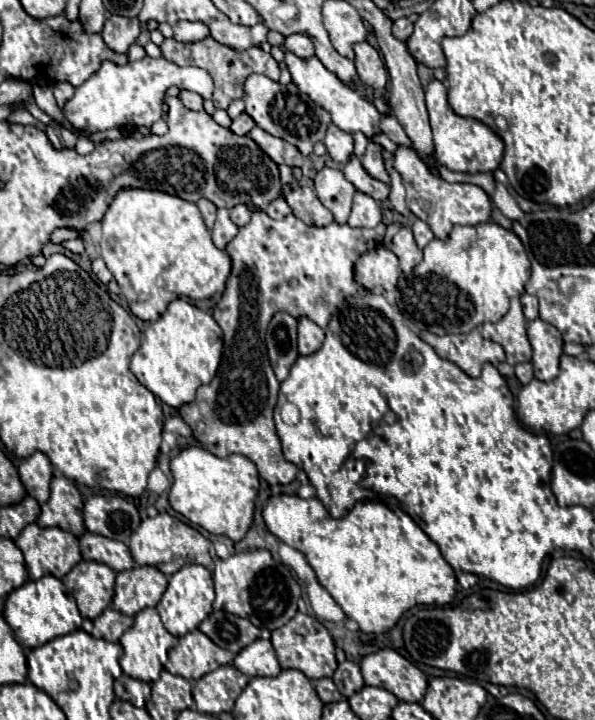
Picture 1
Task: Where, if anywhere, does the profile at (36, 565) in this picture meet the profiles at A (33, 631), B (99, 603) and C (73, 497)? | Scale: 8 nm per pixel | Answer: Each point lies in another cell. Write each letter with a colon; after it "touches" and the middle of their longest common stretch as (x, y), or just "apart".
A: touches (44, 575)
B: touches (71, 568)
C: touches (57, 527)

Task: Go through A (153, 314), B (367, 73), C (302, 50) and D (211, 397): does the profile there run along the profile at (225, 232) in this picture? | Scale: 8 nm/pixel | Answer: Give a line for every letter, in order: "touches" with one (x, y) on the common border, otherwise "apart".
A: touches (214, 243)
B: apart
C: apart
D: touches (233, 238)

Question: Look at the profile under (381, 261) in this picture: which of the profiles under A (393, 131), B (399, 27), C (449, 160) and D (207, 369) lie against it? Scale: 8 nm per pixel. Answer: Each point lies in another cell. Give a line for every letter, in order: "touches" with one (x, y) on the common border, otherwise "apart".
A: apart
B: apart
C: apart
D: apart

